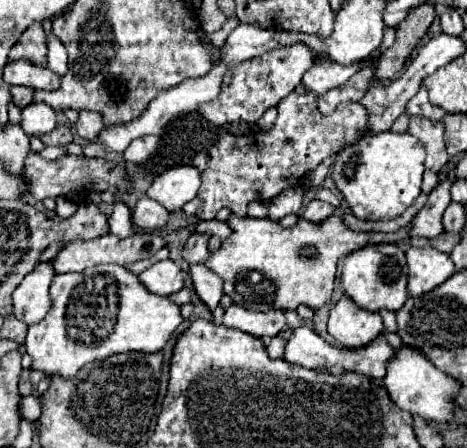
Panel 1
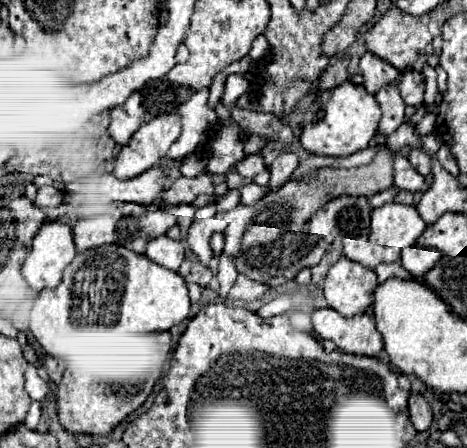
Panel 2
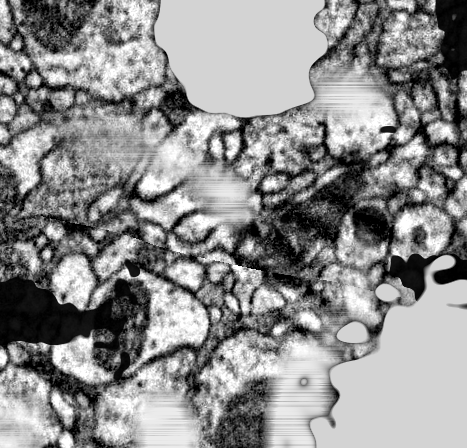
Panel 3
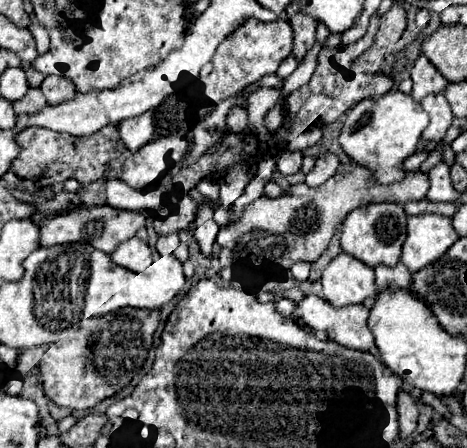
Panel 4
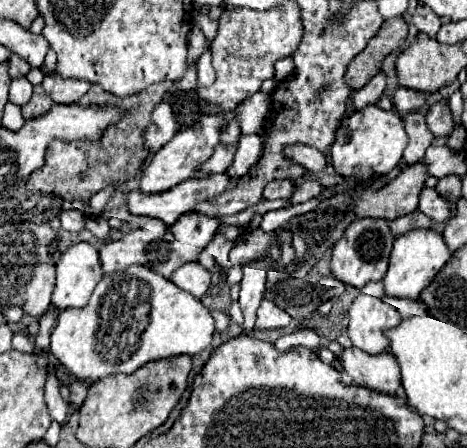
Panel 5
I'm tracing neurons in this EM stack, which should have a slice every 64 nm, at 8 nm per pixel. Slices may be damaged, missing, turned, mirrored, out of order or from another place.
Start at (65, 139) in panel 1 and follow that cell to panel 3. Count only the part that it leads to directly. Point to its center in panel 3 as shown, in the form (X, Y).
(26, 119)

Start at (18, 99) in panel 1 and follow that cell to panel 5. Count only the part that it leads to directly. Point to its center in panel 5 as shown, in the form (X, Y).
(17, 68)

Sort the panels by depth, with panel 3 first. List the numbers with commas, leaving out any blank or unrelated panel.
3, 5, 2, 4, 1

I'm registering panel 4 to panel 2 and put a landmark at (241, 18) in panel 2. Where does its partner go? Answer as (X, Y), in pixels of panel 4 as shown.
(267, 38)

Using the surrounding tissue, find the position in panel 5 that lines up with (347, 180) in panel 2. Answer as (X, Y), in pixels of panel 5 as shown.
(370, 208)

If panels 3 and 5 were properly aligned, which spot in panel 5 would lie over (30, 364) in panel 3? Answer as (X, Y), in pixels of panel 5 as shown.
(29, 350)

